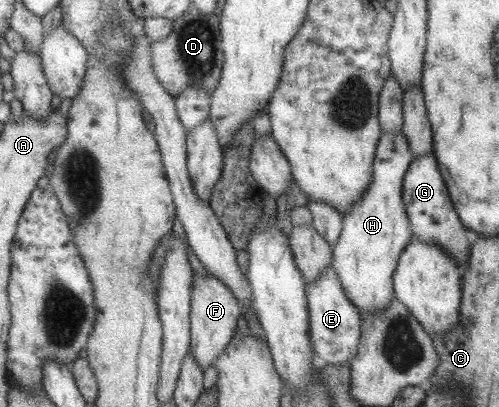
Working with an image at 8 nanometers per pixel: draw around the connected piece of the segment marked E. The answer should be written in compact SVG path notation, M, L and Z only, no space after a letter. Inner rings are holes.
M333 262L316 281L309 283L306 293L309 334L317 360L326 366L343 366L358 353L361 340L361 316L357 306L353 304L349 295L346 295L345 289L334 271Z

